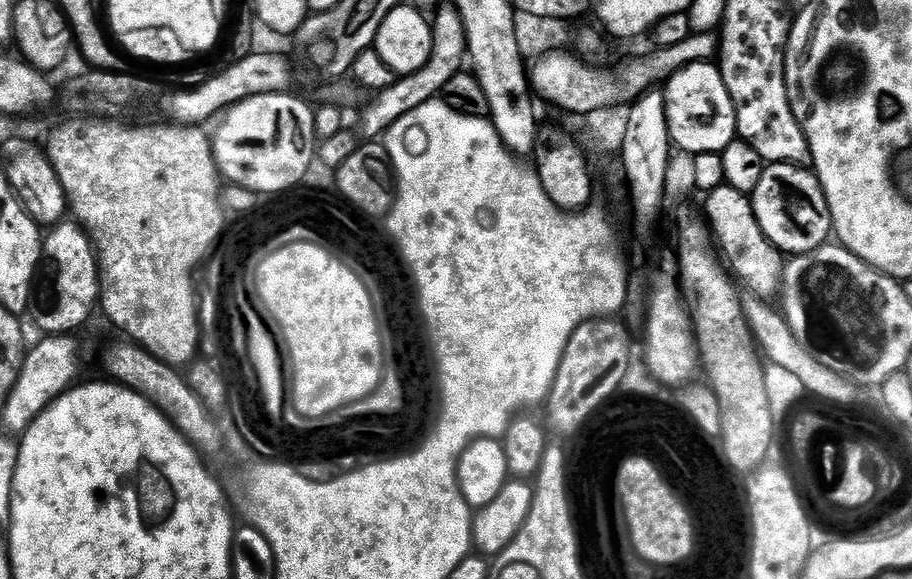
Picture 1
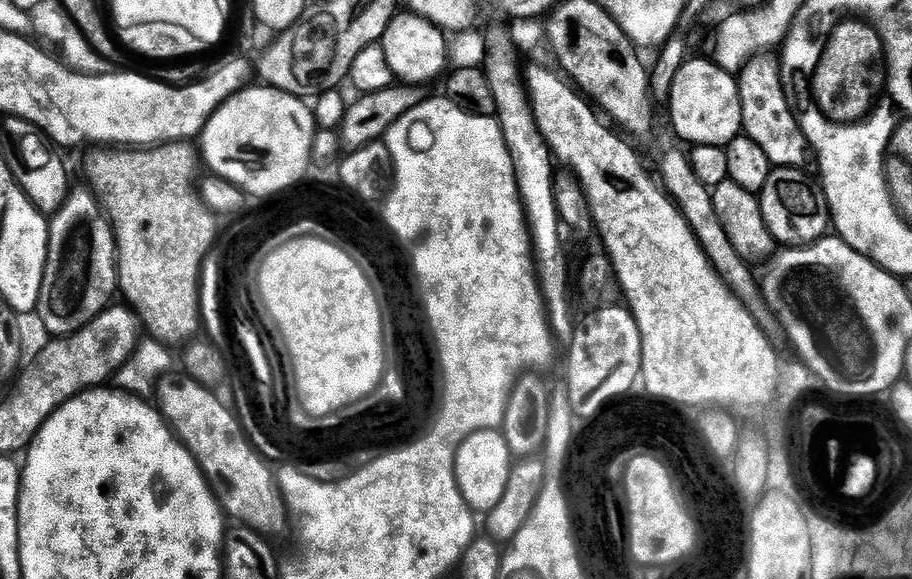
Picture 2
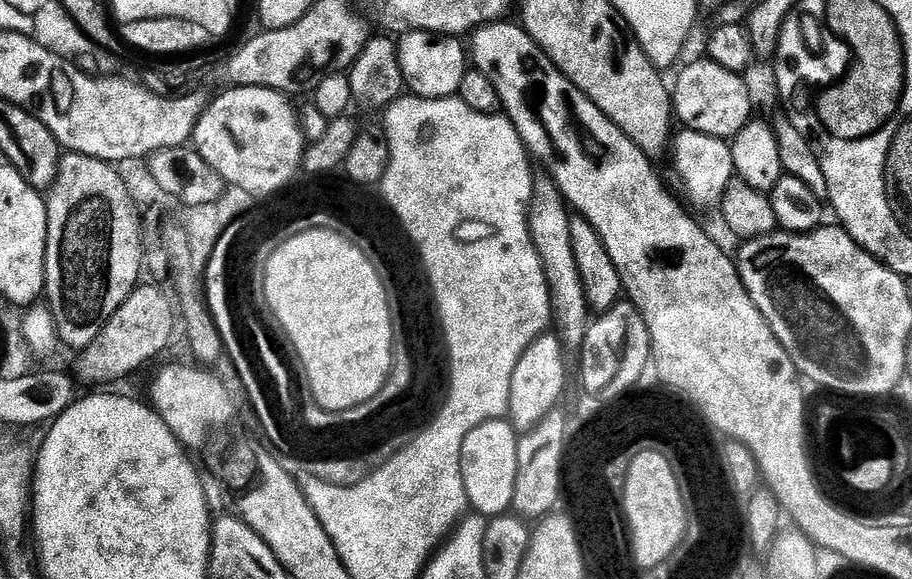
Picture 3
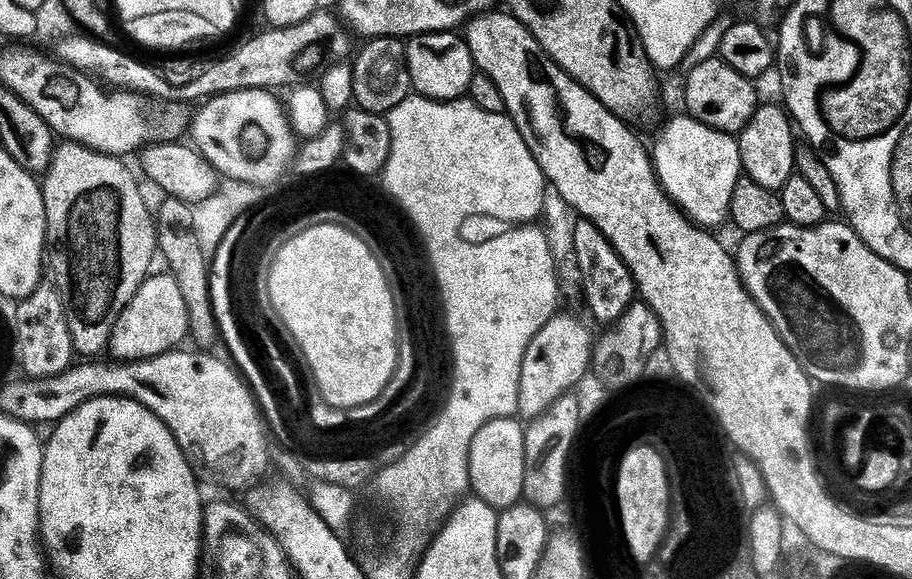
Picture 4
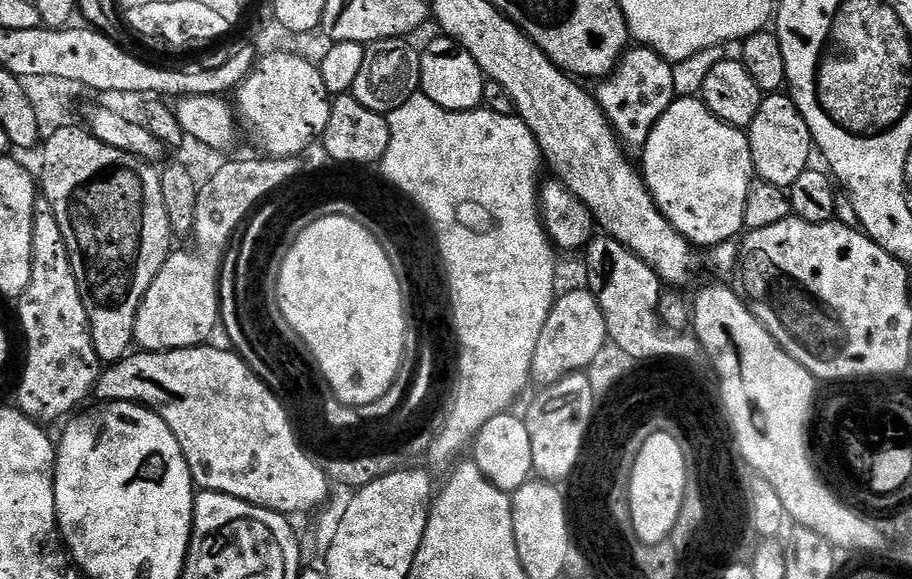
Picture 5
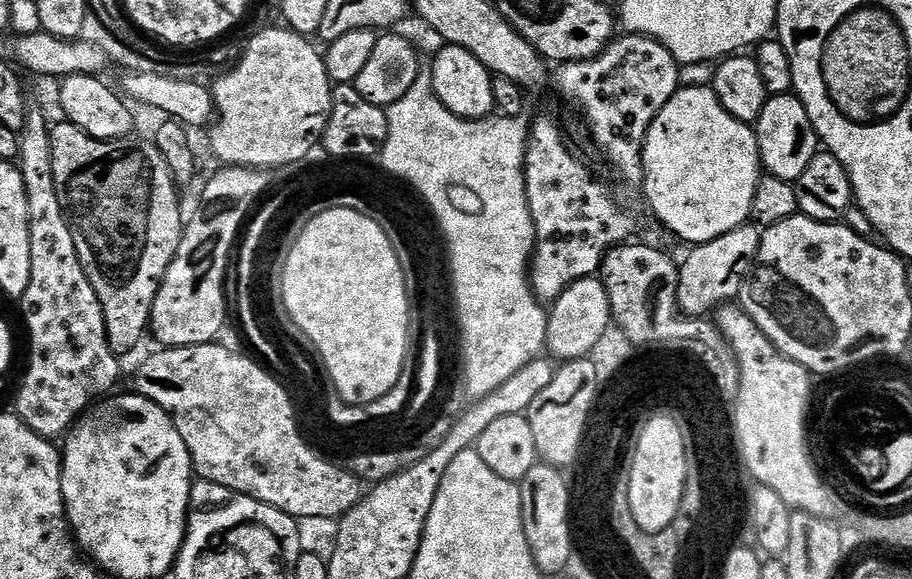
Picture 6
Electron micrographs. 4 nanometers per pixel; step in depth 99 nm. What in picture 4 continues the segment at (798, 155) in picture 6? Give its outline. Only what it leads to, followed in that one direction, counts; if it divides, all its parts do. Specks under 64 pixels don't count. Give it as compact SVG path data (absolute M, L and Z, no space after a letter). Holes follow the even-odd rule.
M761 103L750 118L750 122L738 134L740 166L743 175L758 182L758 186L766 186L766 190L779 192L798 168L796 136L798 140L797 129L794 127L793 117L789 113L787 116L776 104Z

